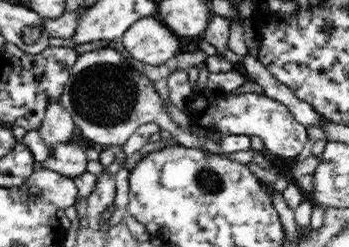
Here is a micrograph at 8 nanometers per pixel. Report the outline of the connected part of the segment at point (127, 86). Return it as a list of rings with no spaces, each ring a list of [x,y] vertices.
[[[113,47],[78,54],[64,88],[60,105],[72,116],[73,123],[80,129],[79,133],[95,147],[122,146],[137,127],[157,123],[161,129],[170,131],[173,142],[185,147],[204,149],[217,155],[251,149],[249,135],[222,135],[217,142],[204,133],[173,122],[167,114],[165,101],[153,88],[152,81],[132,68]]]

